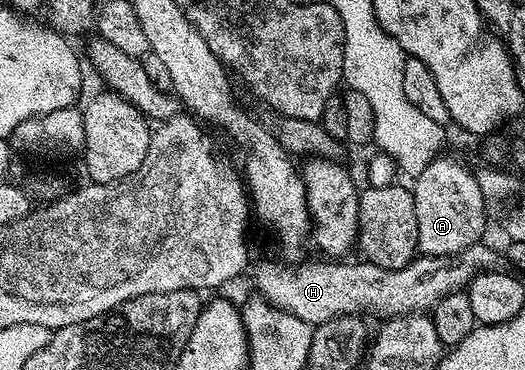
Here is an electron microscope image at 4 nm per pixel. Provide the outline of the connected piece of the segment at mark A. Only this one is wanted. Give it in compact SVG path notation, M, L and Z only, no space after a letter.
M439 155L434 158L424 171L420 171L414 178L412 192L414 194L414 206L416 207L416 231L418 232L418 253L427 257L439 257L449 253L458 253L467 249L470 245L477 245L483 240L482 232L486 229L486 214L488 208L481 195L480 184L474 178L473 168L461 165L454 157Z

